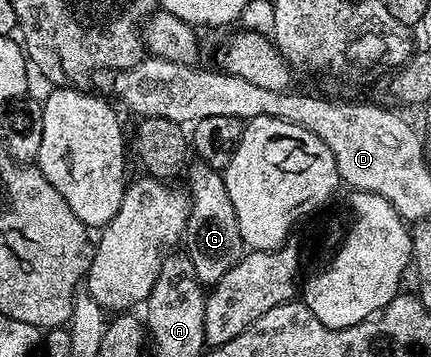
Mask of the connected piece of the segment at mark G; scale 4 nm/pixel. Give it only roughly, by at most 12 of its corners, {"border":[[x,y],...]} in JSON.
{"border":[[189,165],[184,248],[213,286],[242,259],[228,186]]}

